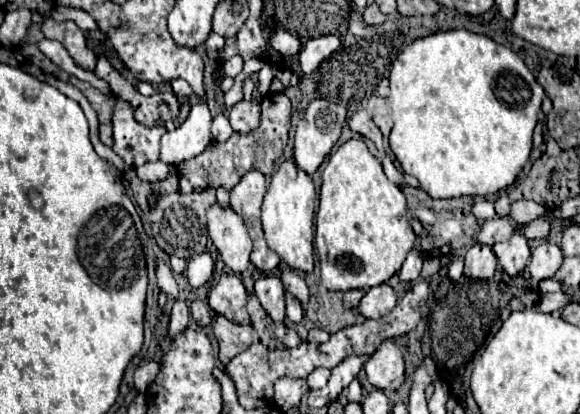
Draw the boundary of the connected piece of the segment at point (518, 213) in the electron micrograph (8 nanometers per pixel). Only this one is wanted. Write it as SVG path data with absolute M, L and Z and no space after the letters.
M516 201L510 211L510 217L514 223L528 223L540 215L550 215L550 211L534 201Z

